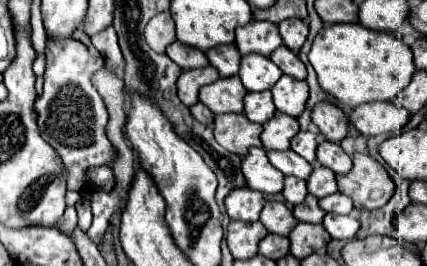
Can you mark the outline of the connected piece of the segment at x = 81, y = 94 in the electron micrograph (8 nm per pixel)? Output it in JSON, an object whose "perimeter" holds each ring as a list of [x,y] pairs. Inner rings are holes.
{"perimeter":[[[68,37],[66,41],[48,41],[46,43],[46,71],[44,71],[44,91],[36,99],[36,115],[42,139],[50,143],[56,153],[62,157],[68,171],[68,189],[88,191],[86,171],[90,167],[108,165],[116,149],[106,137],[108,109],[92,87],[92,75],[104,65],[102,55],[92,47],[86,47],[84,41]]]}

